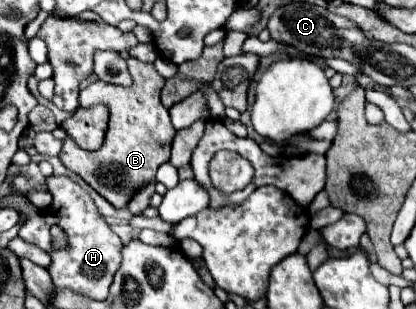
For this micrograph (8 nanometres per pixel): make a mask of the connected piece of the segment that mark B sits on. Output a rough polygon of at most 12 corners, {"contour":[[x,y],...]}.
{"contour":[[128,58],[130,88],[98,80],[82,106],[110,110],[102,148],[64,138],[62,164],[128,208],[170,160],[164,78]]}

